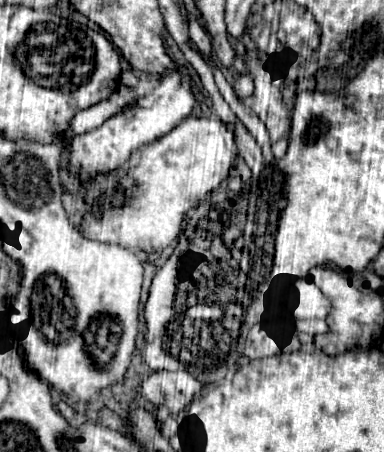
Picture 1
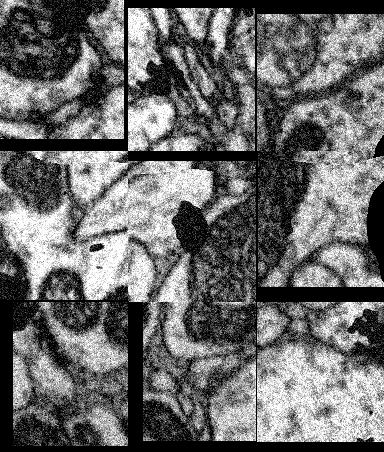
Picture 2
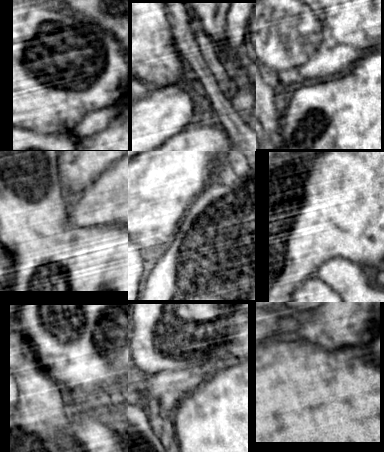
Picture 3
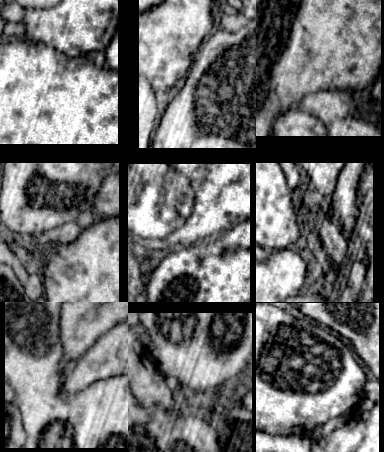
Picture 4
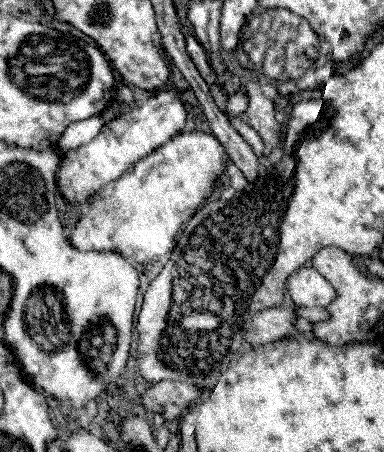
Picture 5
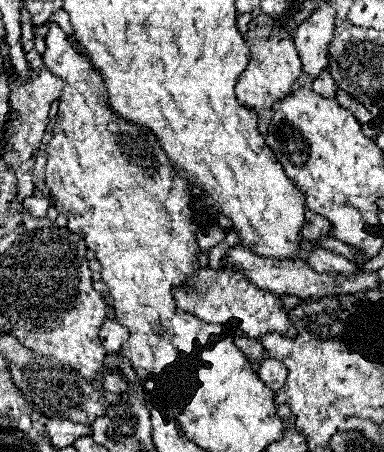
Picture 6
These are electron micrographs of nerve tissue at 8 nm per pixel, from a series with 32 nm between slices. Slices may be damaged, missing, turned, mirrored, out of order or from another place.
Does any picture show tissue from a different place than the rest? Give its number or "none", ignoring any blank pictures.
6

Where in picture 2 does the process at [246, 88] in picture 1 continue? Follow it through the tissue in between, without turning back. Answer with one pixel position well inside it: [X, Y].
[228, 110]

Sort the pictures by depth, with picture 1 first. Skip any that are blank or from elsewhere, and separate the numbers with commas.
1, 5, 3, 2, 4

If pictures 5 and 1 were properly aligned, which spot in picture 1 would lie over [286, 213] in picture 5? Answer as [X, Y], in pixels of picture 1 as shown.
[281, 225]

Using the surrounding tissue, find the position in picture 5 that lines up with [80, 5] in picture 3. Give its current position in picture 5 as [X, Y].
[63, 18]

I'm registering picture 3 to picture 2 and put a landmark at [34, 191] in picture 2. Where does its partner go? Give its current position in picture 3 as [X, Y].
[23, 182]

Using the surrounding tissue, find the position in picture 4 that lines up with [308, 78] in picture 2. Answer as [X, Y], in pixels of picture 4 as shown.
[184, 228]

